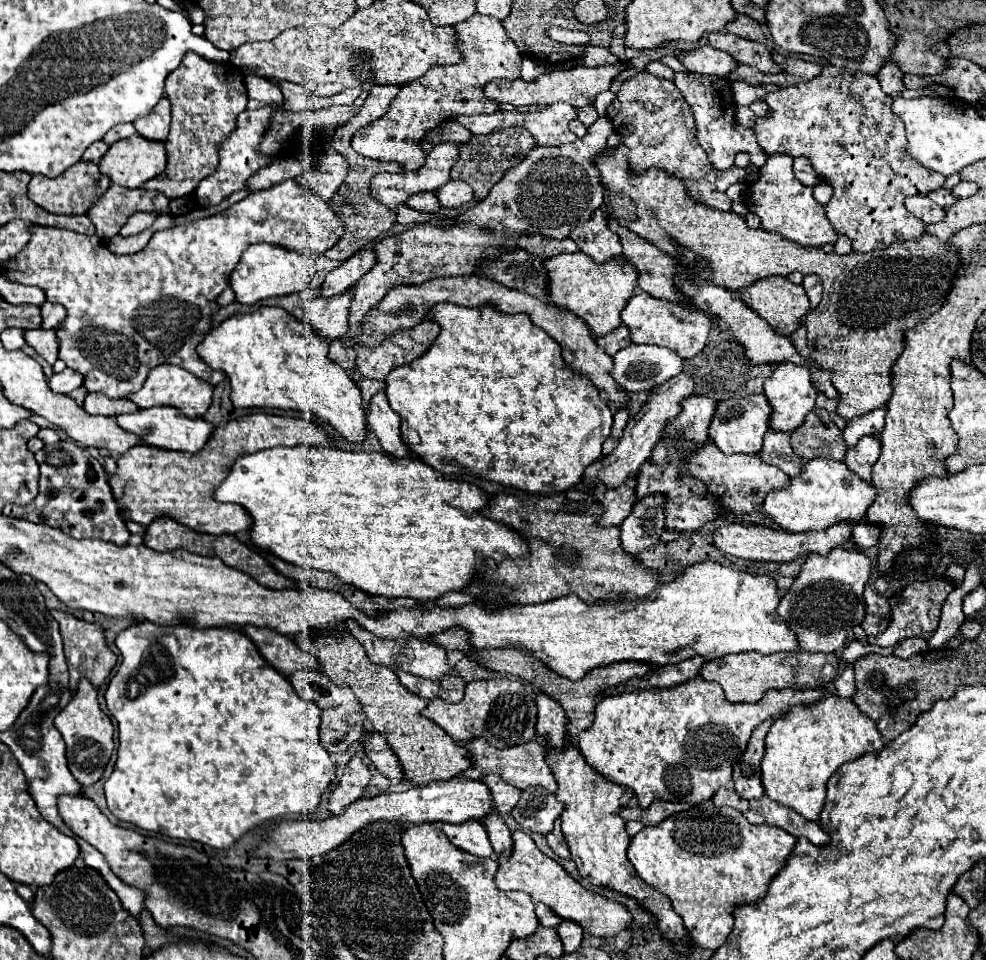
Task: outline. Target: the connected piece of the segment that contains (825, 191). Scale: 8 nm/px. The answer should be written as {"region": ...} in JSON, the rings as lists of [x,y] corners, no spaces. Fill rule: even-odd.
{"region":[[[821,182],[813,188],[813,196],[822,206],[825,206],[829,202],[832,194],[832,187],[825,182]]]}

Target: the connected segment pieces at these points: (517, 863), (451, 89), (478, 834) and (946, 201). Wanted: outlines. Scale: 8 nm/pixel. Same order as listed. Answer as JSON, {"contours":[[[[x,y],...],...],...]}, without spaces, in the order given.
{"contours":[[[[516,830],[512,834],[512,838],[514,838],[512,856],[508,860],[498,858],[500,868],[496,872],[496,886],[500,890],[524,890],[534,898],[534,902],[542,902],[554,914],[558,914],[566,920],[578,922],[592,936],[600,936],[600,938],[616,936],[618,932],[622,932],[630,926],[632,914],[626,906],[622,906],[622,904],[618,904],[618,902],[614,902],[602,894],[586,890],[556,860],[542,854],[538,850],[538,846],[534,844],[534,840],[526,832]]],[[[474,14],[454,28],[460,40],[460,52],[464,60],[452,66],[434,66],[422,78],[408,82],[408,86],[400,86],[396,98],[390,102],[388,112],[378,118],[378,122],[360,128],[352,138],[352,148],[358,154],[368,158],[406,158],[404,168],[416,170],[426,158],[420,150],[420,140],[428,130],[460,114],[492,114],[498,110],[498,102],[484,98],[482,86],[496,78],[520,78],[520,50],[508,38],[498,18]]],[[[468,820],[462,824],[442,824],[444,834],[450,838],[450,842],[474,856],[480,858],[490,858],[492,856],[492,846],[488,832],[478,820]]],[[[938,188],[938,190],[930,192],[930,194],[928,194],[928,198],[930,198],[932,202],[936,202],[938,206],[942,206],[942,208],[952,206],[952,204],[956,202],[956,198],[952,196],[952,192],[950,192],[950,190],[946,190],[946,188]]]]}

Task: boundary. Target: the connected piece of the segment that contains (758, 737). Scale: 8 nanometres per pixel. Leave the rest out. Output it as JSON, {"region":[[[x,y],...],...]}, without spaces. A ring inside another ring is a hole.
{"region":[[[772,720],[762,722],[752,732],[752,738],[748,742],[744,756],[734,766],[734,788],[746,800],[758,800],[764,796],[760,762],[764,758],[764,738],[766,738],[766,732],[770,726],[772,726]]]}

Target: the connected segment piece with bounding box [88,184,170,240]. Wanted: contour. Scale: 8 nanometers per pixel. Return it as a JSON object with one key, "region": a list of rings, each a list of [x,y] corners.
{"region":[[[112,184],[98,200],[90,206],[88,218],[96,226],[96,234],[102,240],[110,240],[120,232],[126,220],[136,212],[160,210],[160,214],[170,214],[170,200],[160,192],[150,192],[144,188],[128,190],[124,186]]]}

